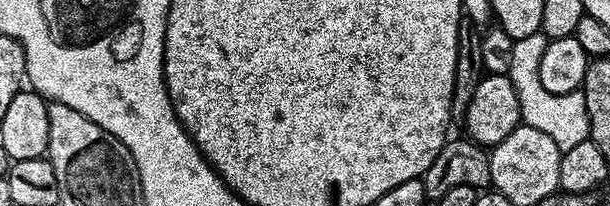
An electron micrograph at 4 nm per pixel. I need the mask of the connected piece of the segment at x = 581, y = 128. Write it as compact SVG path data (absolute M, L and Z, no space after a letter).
M539 31L532 35L524 35L524 39L513 42L510 49L510 70L508 76L512 87L516 87L516 99L520 99L521 124L536 127L543 135L548 135L552 143L563 153L572 151L576 143L584 143L590 135L588 127L588 107L584 107L584 95L581 89L572 91L568 95L552 95L540 83L540 55L544 55L547 43L545 33Z

